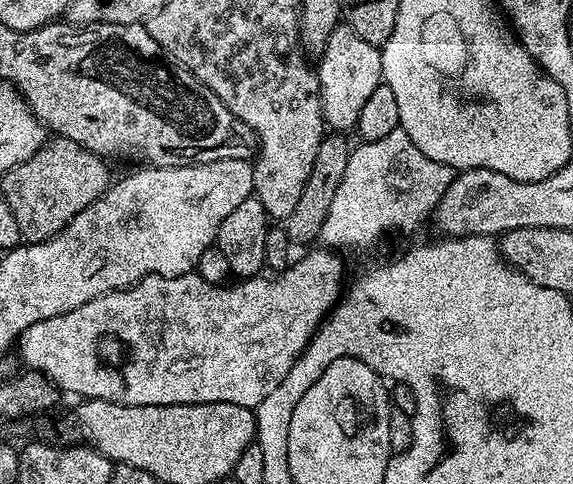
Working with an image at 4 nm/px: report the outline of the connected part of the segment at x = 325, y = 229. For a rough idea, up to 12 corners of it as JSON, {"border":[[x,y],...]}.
{"border":[[401,127],[351,148],[319,242],[429,222],[454,178]]}

